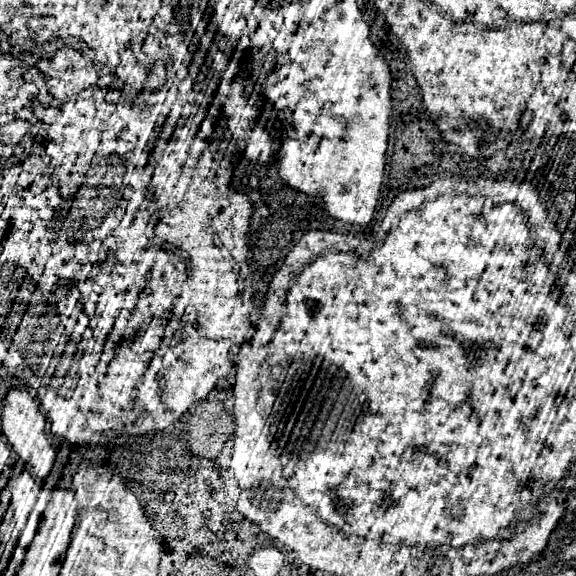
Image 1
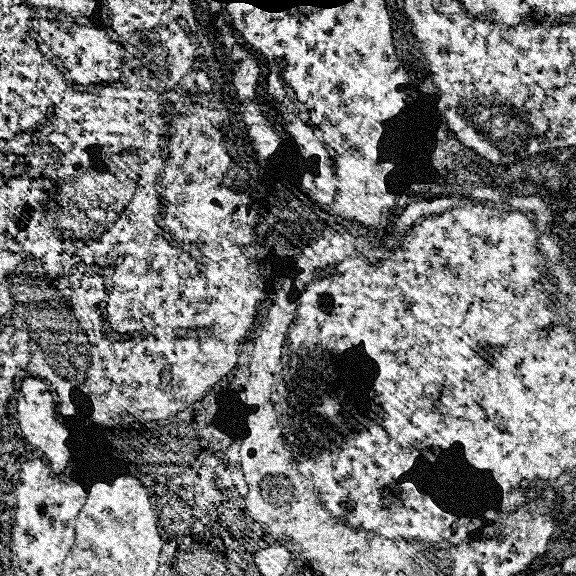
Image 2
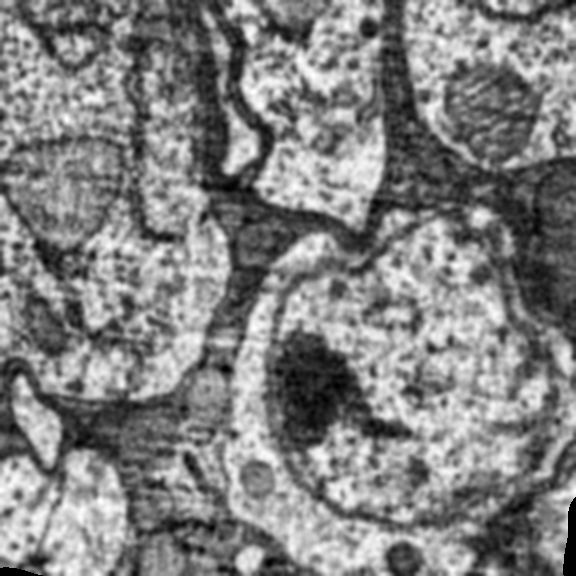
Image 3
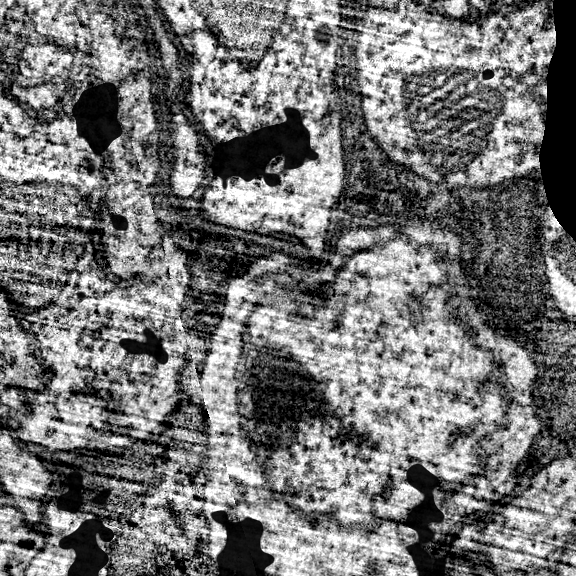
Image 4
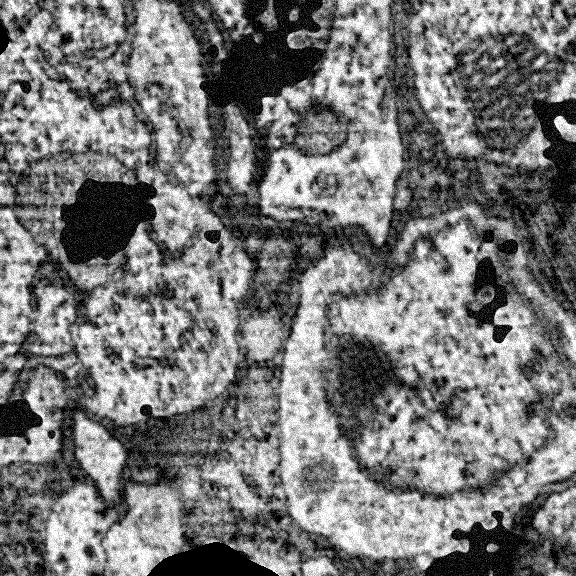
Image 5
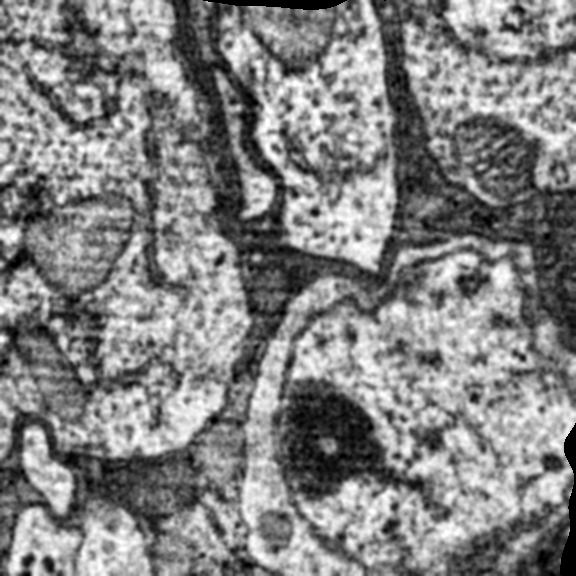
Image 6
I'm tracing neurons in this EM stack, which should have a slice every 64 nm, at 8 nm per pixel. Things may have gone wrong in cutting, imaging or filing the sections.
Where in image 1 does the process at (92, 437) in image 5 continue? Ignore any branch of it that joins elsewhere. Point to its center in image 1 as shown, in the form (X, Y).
(23, 423)

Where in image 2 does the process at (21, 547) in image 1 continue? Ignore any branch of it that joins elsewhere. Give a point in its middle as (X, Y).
(46, 510)

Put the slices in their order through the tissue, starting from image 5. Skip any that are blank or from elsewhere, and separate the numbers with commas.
5, 4, 3, 6, 2, 1

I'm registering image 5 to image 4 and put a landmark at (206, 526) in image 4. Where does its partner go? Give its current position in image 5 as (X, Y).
(280, 484)

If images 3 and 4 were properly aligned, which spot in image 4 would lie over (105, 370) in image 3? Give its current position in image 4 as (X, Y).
(82, 415)

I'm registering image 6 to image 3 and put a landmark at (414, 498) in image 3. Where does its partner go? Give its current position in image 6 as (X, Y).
(435, 543)

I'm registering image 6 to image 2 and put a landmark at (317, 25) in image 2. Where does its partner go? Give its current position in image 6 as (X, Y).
(314, 62)

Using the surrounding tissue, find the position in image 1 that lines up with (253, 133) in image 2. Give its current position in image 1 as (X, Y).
(231, 141)

